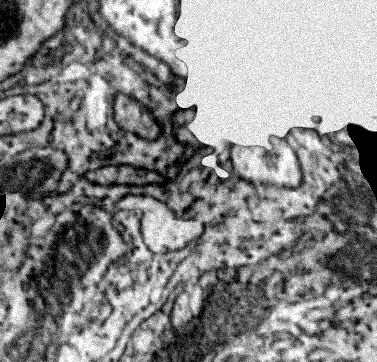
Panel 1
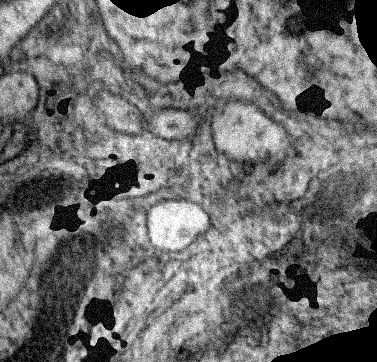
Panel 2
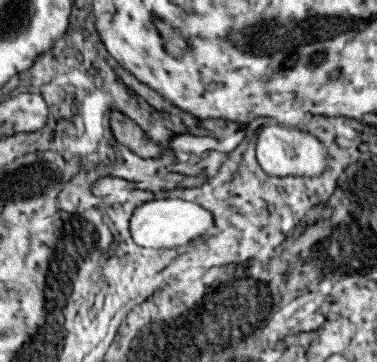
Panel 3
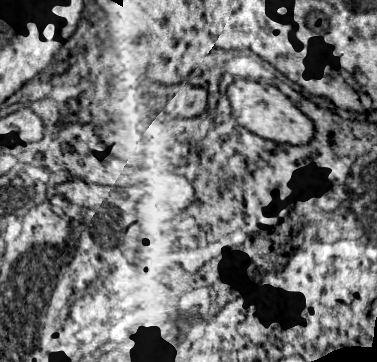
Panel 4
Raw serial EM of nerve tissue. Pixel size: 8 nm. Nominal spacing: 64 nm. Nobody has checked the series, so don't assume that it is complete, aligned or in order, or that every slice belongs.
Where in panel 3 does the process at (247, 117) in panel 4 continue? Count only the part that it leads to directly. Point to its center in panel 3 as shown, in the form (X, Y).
(308, 156)

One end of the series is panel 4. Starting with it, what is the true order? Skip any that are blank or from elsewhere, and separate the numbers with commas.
4, 2, 1, 3

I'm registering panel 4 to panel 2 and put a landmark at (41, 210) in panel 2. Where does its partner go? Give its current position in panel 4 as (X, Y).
(16, 215)

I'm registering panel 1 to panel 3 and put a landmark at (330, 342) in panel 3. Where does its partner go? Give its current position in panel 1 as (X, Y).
(335, 349)

